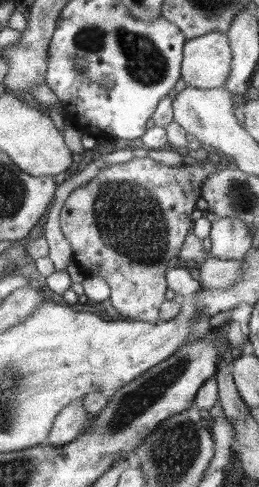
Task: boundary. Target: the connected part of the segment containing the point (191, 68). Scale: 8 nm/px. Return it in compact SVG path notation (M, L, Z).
M208 32L183 46L181 77L186 86L199 90L225 86L232 67L232 52L224 32Z

